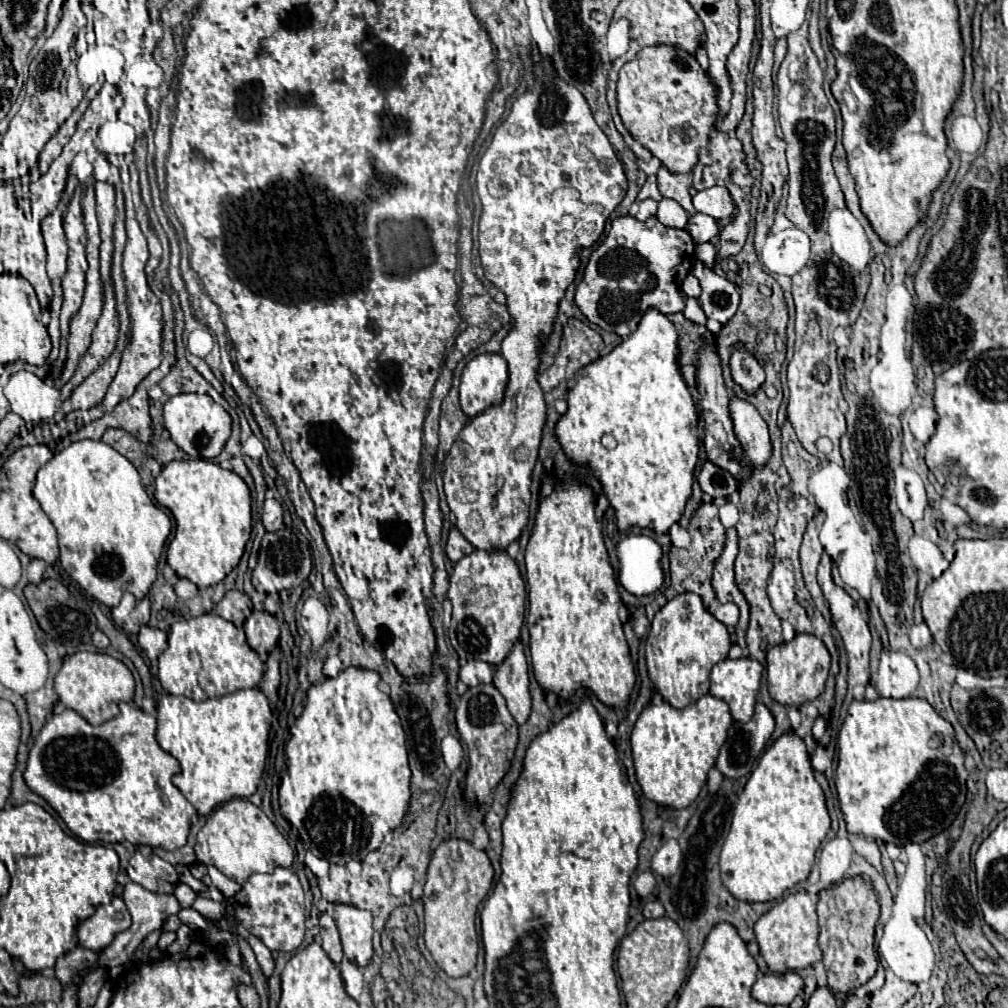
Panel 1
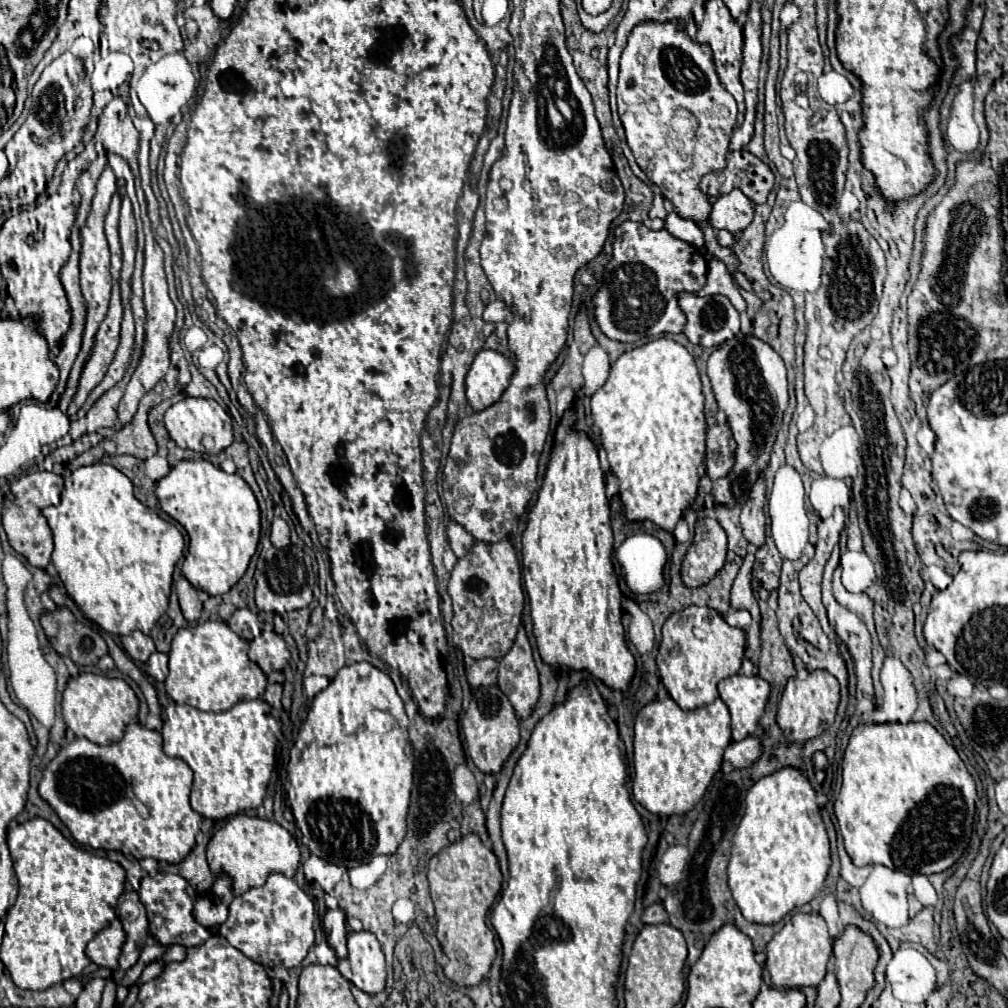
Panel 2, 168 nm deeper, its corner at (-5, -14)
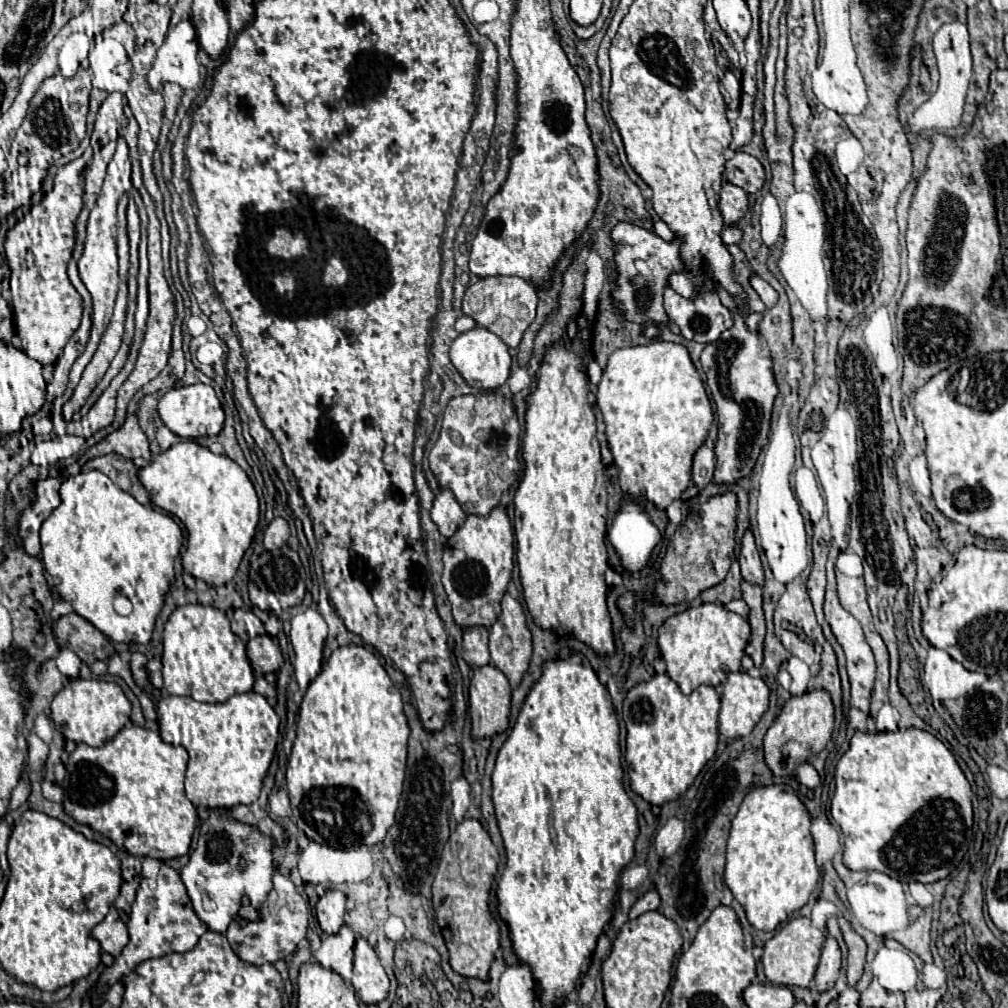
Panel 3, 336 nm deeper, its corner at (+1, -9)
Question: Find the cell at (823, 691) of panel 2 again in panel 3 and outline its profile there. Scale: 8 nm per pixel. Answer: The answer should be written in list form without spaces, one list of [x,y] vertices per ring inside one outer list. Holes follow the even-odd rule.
[[[826,691],[804,693],[800,697],[792,697],[774,723],[770,725],[768,733],[764,735],[764,759],[768,769],[774,777],[792,777],[794,769],[806,763],[812,755],[820,753],[832,737],[834,729],[834,707],[830,695]]]

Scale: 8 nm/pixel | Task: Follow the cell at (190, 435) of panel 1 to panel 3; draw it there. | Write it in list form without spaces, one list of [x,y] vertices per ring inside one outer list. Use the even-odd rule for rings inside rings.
[[[194,383],[194,385],[170,389],[158,403],[158,415],[164,421],[164,425],[182,439],[196,439],[198,427],[199,431],[204,427],[206,435],[212,437],[212,435],[218,435],[224,425],[224,411],[222,411],[220,399],[216,397],[214,387],[204,385],[204,383]]]

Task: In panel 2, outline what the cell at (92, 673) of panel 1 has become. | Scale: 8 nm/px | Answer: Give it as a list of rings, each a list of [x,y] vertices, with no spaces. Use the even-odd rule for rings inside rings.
[[[84,672],[66,684],[62,694],[62,718],[66,726],[76,734],[96,744],[118,742],[126,724],[138,714],[138,698],[134,690],[122,678],[110,678],[104,674]]]

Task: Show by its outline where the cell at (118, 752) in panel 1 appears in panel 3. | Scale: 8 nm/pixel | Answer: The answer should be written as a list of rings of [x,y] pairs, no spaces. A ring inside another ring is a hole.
[[[138,725],[124,727],[112,741],[102,747],[90,747],[80,743],[68,757],[64,787],[64,809],[78,823],[90,825],[100,835],[108,837],[118,849],[126,849],[134,857],[174,859],[182,857],[190,849],[192,833],[198,823],[196,807],[184,793],[184,773],[188,765],[188,753],[180,745],[162,741],[158,731],[150,731]]]

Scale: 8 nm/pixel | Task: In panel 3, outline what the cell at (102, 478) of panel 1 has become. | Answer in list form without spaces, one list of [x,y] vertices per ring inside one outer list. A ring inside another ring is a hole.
[[[86,471],[66,479],[62,483],[60,497],[60,507],[52,511],[40,529],[42,561],[46,573],[54,579],[54,589],[74,607],[80,617],[90,621],[108,639],[128,645],[146,645],[152,639],[154,621],[164,605],[164,597],[175,580],[174,562],[184,541],[182,529],[171,515],[140,505],[130,493],[120,491],[100,471]],[[122,593],[134,607],[128,617],[122,617],[114,611],[114,599]]]

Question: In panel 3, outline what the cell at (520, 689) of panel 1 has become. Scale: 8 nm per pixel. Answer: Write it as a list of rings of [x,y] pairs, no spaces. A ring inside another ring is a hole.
[[[504,593],[502,597],[502,615],[496,619],[496,623],[490,627],[490,655],[492,663],[504,671],[504,675],[510,679],[510,685],[516,687],[528,669],[530,657],[532,657],[532,635],[526,627],[526,615],[518,599],[514,599],[510,593]]]

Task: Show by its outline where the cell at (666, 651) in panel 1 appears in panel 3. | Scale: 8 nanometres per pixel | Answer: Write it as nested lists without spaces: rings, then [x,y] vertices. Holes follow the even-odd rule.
[[[702,603],[666,619],[658,633],[660,653],[668,667],[666,673],[678,683],[680,691],[688,695],[700,685],[718,687],[730,671],[740,671],[744,647],[750,639],[750,625],[744,617],[728,611],[720,603]]]

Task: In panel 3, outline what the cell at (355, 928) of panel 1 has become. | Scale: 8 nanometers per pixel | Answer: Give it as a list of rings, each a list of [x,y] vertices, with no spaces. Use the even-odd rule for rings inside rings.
[[[358,939],[354,945],[352,985],[356,989],[356,997],[366,1005],[384,1001],[390,989],[388,975],[366,939]]]

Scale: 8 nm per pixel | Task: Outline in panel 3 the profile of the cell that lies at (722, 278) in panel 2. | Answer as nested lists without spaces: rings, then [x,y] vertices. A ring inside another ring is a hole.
[[[722,291],[722,303],[732,311],[734,325],[726,329],[714,343],[708,343],[702,351],[702,369],[706,373],[706,383],[710,387],[712,399],[716,403],[718,415],[718,441],[716,441],[716,471],[714,481],[736,485],[744,477],[750,477],[754,463],[766,445],[770,435],[772,405],[778,393],[776,375],[772,369],[772,359],[762,355],[762,345],[758,335],[750,333],[744,325],[742,315],[738,315],[734,301],[726,291]]]

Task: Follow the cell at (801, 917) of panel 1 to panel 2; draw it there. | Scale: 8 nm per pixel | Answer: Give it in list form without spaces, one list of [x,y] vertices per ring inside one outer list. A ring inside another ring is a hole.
[[[798,912],[768,942],[766,968],[770,972],[774,986],[782,986],[782,988],[818,986],[826,976],[826,964],[830,960],[830,954],[832,954],[832,938],[828,934],[824,918],[820,914]]]

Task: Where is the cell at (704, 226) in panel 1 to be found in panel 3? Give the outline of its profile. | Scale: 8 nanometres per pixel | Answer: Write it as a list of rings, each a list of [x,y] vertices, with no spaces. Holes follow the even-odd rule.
[[[736,225],[726,227],[724,233],[722,233],[722,241],[724,241],[726,245],[730,245],[730,243],[740,243],[740,239],[742,239],[742,231],[740,231]]]

